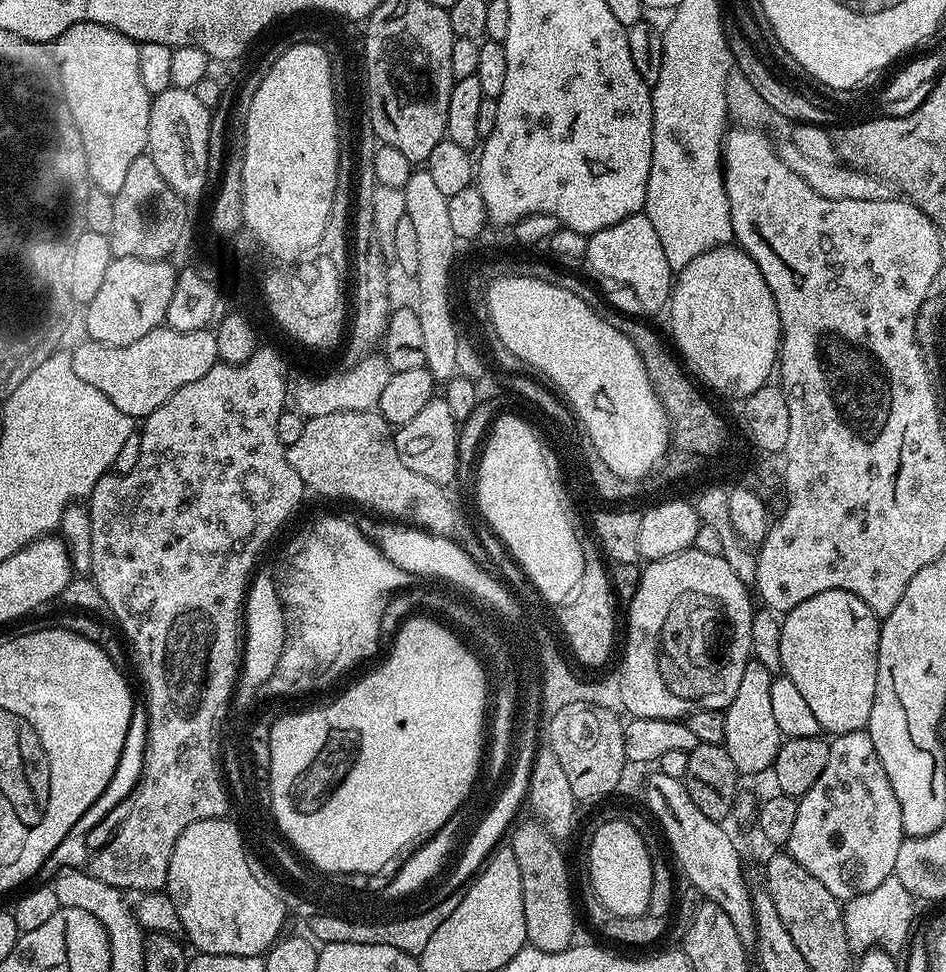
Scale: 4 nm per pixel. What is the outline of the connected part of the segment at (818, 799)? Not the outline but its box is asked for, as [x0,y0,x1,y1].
[786,730,906,902]

